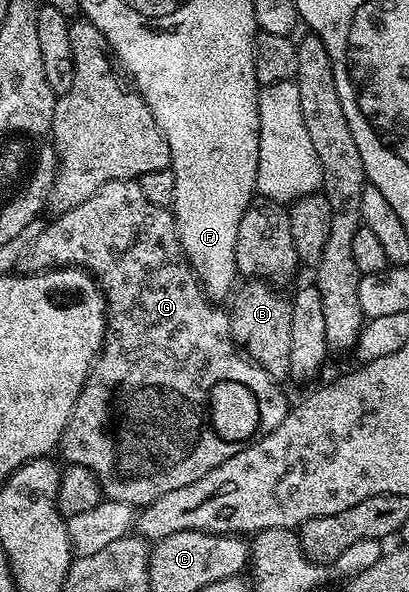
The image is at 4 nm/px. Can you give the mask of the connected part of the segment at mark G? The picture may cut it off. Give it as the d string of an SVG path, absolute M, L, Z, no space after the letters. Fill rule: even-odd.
M114 180L105 182L105 186L101 186L101 190L93 194L93 198L85 198L81 206L73 206L73 210L60 212L54 219L52 224L48 223L43 227L37 242L29 246L25 257L25 264L31 267L28 269L32 273L42 274L56 268L81 268L95 277L99 289L107 297L107 334L103 338L103 351L92 364L91 373L87 376L71 411L67 429L63 431L61 453L63 452L67 464L85 466L93 470L106 499L125 502L132 506L146 506L161 498L161 494L169 494L169 490L178 490L180 486L189 486L189 482L197 482L197 478L209 474L209 470L221 466L221 462L233 458L233 454L241 454L241 450L245 450L253 442L265 438L265 434L281 426L288 414L289 403L287 404L286 394L279 389L282 388L280 381L273 379L268 372L261 370L261 366L247 359L236 344L231 333L230 315L224 309L222 312L219 309L222 307L203 291L195 267L187 261L179 241L179 227L175 225L174 211L153 206L153 202L145 198L138 180ZM222 384L231 384L231 396L215 396Z

